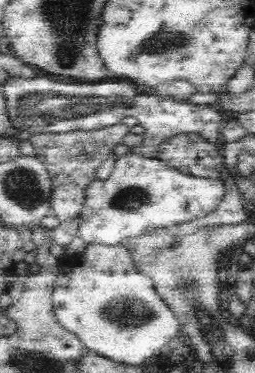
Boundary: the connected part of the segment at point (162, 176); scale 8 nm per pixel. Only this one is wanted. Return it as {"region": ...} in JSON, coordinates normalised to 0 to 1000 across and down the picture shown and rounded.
{"region":[[[498,413],[459,424],[420,483],[373,477],[341,501],[306,598],[306,630],[341,654],[455,660],[549,635],[584,614],[678,617],[702,598],[804,582],[875,544],[882,499],[863,477],[757,475],[678,453],[616,424]]]}

